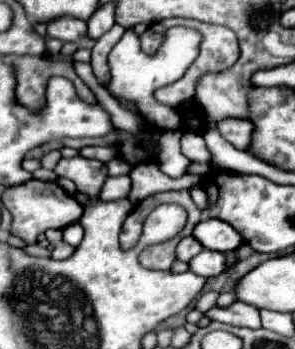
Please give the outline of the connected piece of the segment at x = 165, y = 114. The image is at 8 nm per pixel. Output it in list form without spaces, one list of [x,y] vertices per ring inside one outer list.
[[[176,26],[166,32],[165,39],[155,55],[145,55],[139,49],[139,37],[133,33],[133,29],[127,29],[125,35],[121,37],[121,41],[109,53],[111,81],[107,85],[107,91],[111,93],[111,97],[115,97],[119,101],[133,103],[137,107],[137,111],[153,127],[157,127],[157,129],[181,129],[185,125],[183,115],[169,105],[157,103],[153,93],[155,93],[155,89],[165,87],[169,83],[175,83],[177,79],[183,77],[185,69],[199,55],[199,43],[201,43],[201,33],[197,33],[197,29]]]

